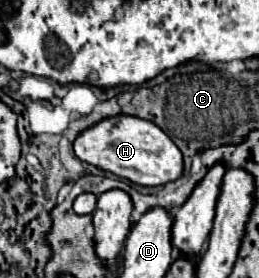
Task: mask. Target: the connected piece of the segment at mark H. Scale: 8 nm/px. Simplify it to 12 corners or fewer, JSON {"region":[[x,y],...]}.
{"region":[[103,119],[75,155],[141,187],[183,175],[183,153],[155,123]]}

